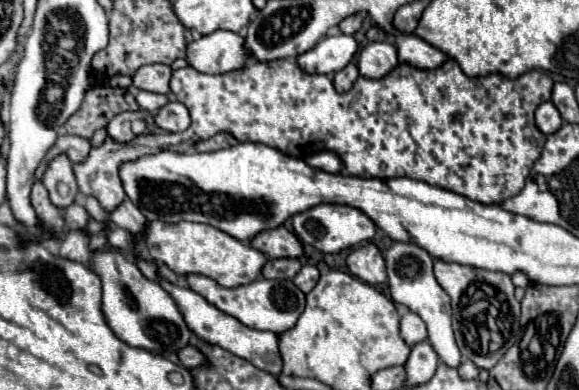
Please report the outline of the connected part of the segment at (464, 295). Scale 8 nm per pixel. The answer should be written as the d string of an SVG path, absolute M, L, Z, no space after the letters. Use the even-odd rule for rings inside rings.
M434 257L434 275L452 299L452 327L456 333L456 343L462 351L462 359L474 361L480 369L492 369L504 357L506 349L514 345L518 329L520 303L514 297L510 275L474 269L458 263L444 263L438 257ZM480 313L486 313L486 323L480 323L480 327L476 327ZM480 333L484 337L480 337Z

